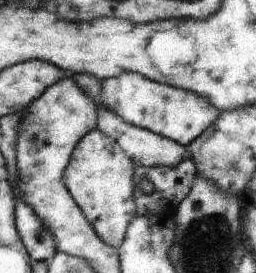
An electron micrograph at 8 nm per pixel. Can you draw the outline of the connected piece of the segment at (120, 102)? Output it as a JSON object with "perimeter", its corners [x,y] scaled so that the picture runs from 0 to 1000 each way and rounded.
{"perimeter":[[[461,264],[449,286],[402,289],[383,377],[473,421],[500,451],[676,509],[715,535],[742,531],[863,410],[754,333],[629,308],[523,264]]]}

